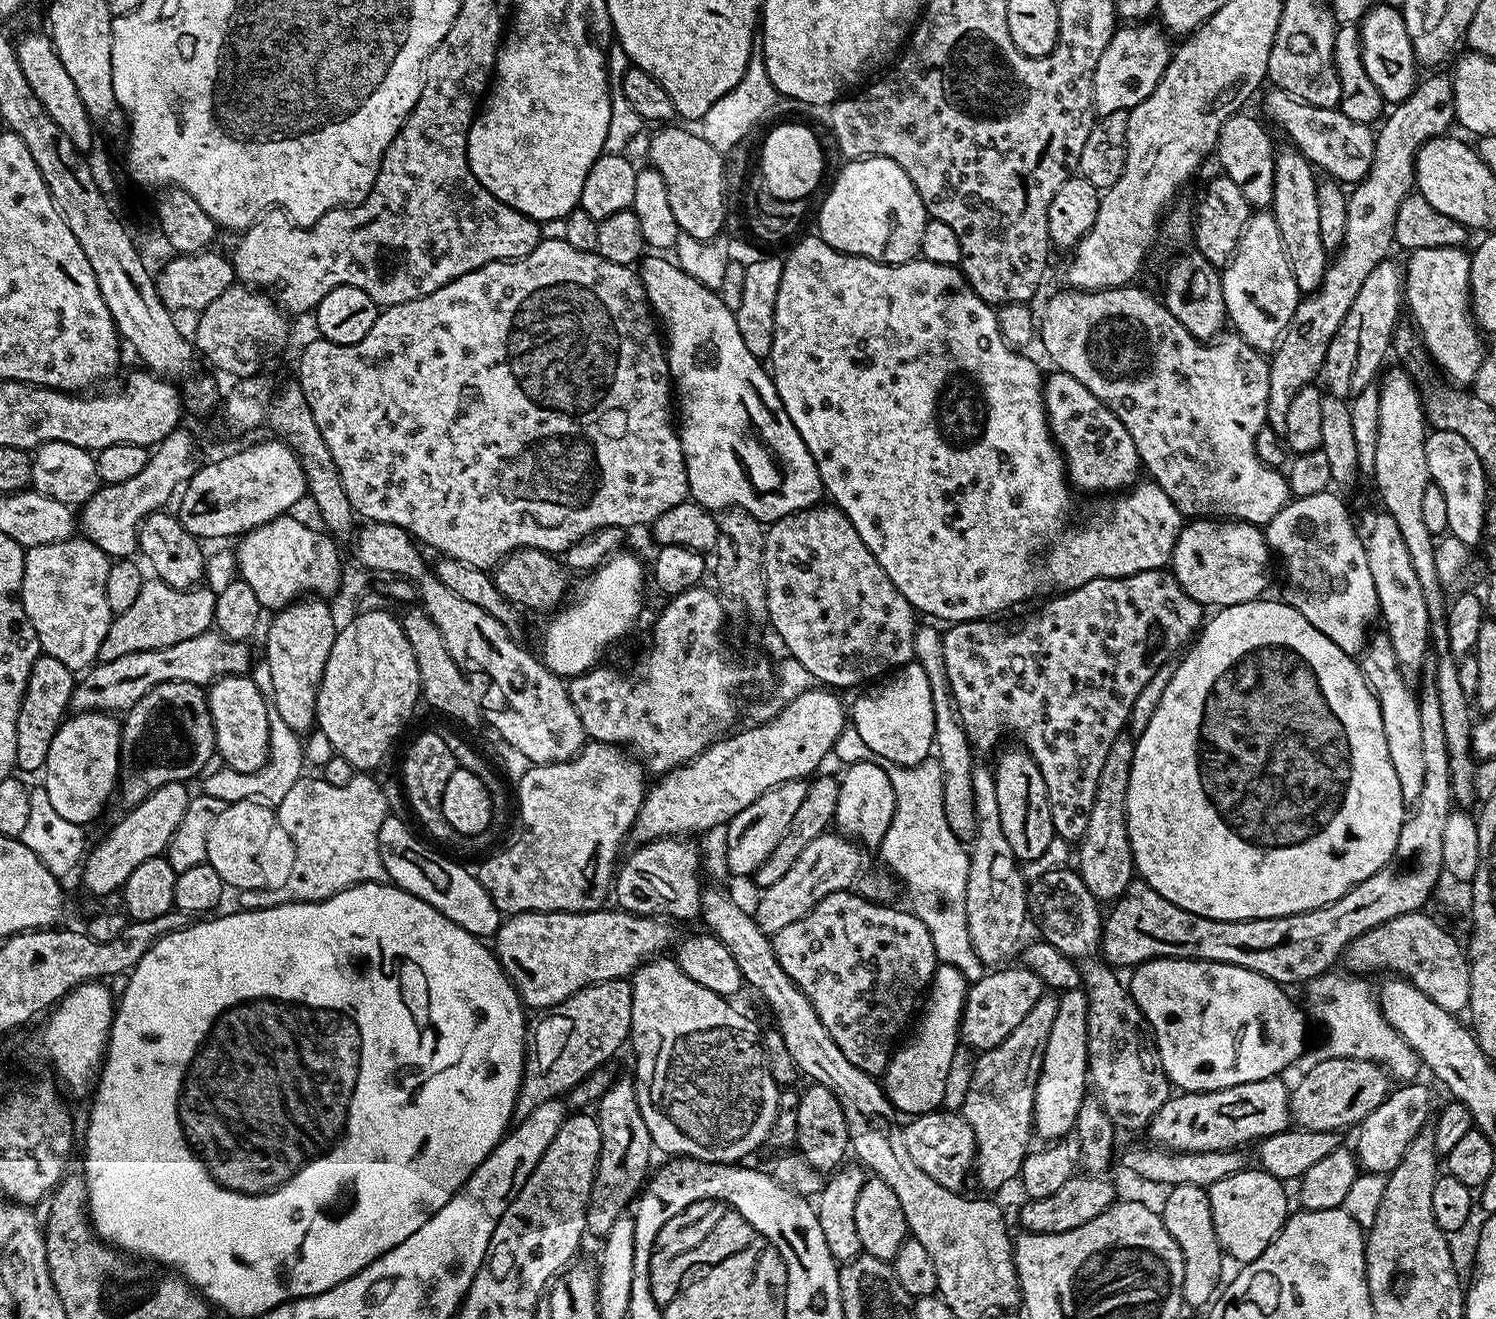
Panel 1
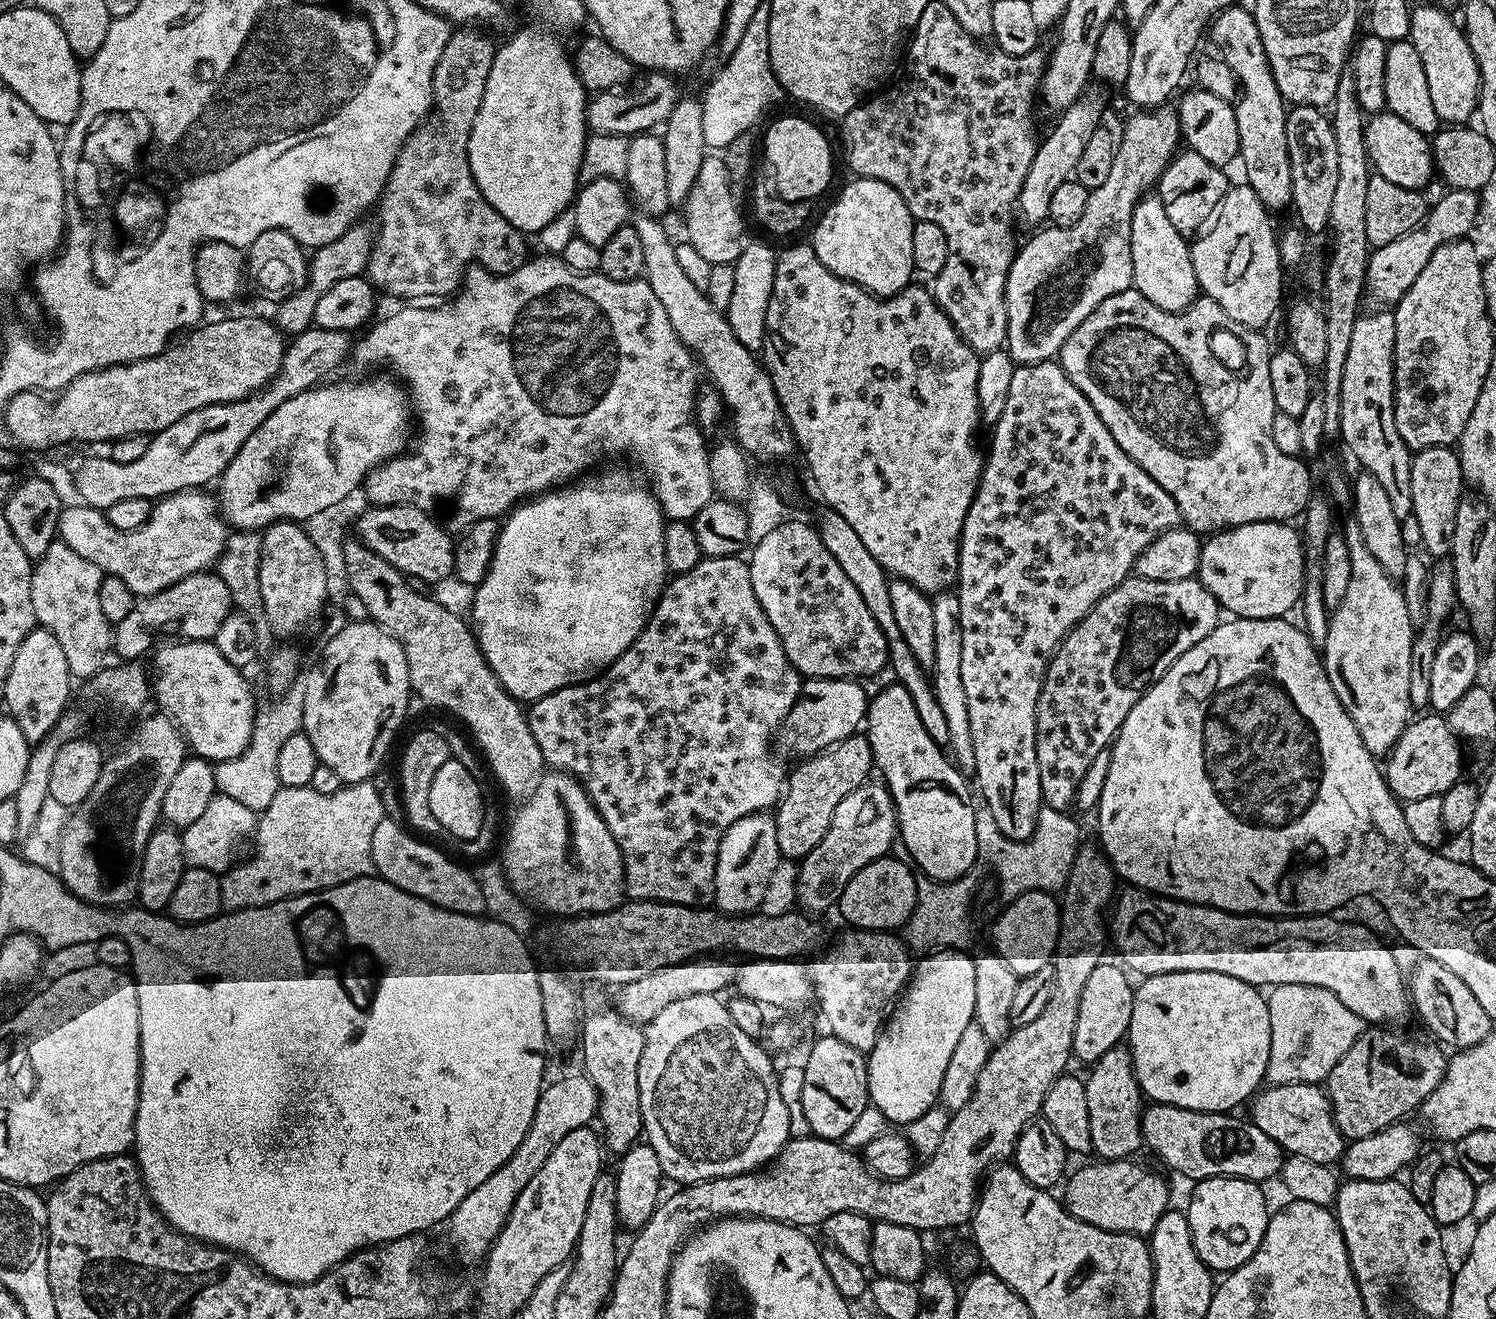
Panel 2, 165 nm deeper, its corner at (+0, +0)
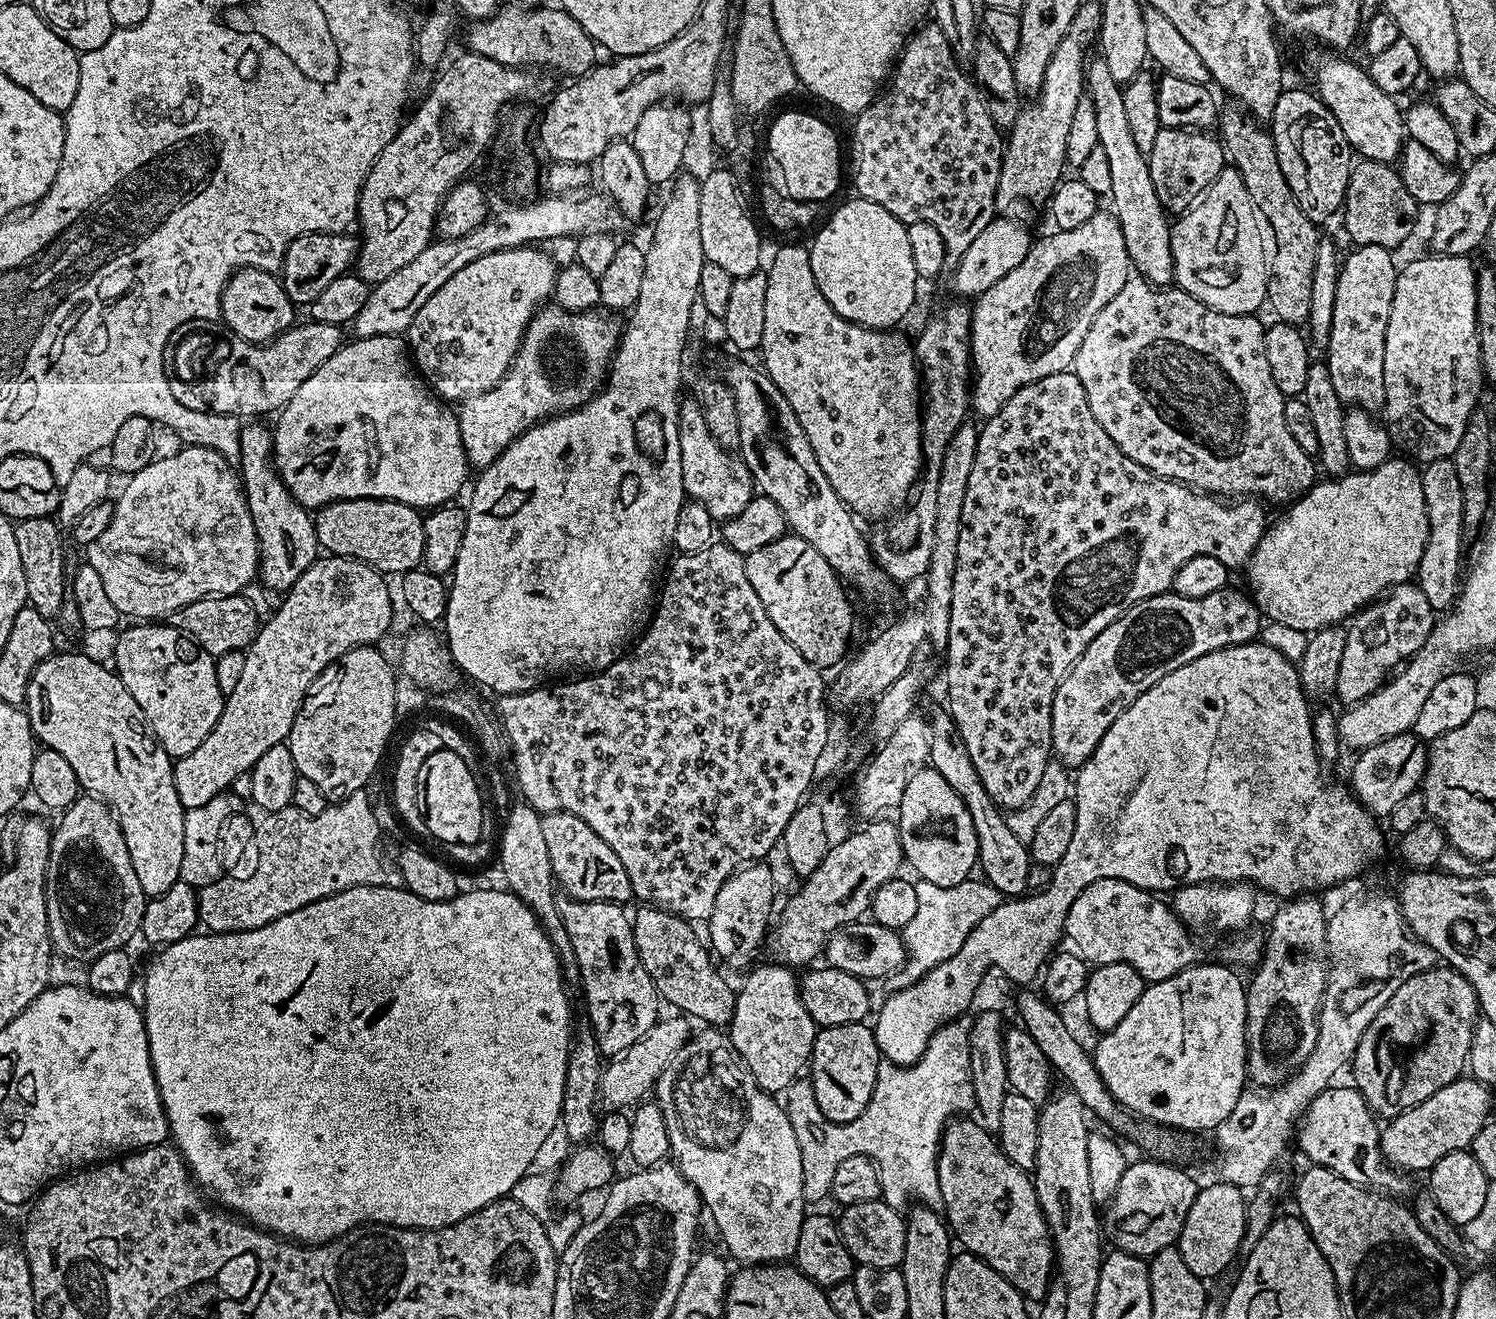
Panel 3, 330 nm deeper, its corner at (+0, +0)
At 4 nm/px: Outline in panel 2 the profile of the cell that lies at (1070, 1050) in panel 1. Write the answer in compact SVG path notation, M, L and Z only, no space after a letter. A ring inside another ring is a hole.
M1101 962L1090 973L1090 979L1082 990L1082 1002L1078 1005L1078 1023L1075 1024L1072 1035L1072 1055L1085 1066L1095 1064L1102 1058L1102 1054L1106 1054L1106 1050L1117 1047L1128 1034L1130 1014L1136 1001L1134 984L1133 981L1128 981L1129 973L1117 964Z

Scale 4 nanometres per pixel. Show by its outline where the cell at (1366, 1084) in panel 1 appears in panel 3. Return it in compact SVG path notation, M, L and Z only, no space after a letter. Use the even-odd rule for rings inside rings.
M1435 966L1415 974L1408 982L1403 982L1386 1002L1386 1006L1378 1011L1374 1022L1366 1026L1350 1061L1351 1083L1380 1118L1396 1117L1418 1106L1418 1102L1426 1102L1426 1098L1442 1090L1442 1086L1461 1079L1468 1063L1472 1029L1475 1028L1477 1019L1478 1005L1474 986L1466 982L1461 972L1447 966Z

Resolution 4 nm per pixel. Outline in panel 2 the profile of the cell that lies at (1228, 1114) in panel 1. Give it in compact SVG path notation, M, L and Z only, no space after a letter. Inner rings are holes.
M1274 1084L1257 1091L1250 1107L1252 1123L1278 1142L1285 1153L1325 1166L1335 1165L1343 1156L1346 1141L1332 1117L1328 1093L1320 1084Z

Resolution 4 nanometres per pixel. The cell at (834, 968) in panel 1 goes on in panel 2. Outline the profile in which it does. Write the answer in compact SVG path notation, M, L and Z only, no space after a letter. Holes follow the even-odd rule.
M845 930L829 956L817 955L806 967L815 1003L828 1023L827 1031L865 1054L871 1052L886 1017L912 978L910 948L895 931Z

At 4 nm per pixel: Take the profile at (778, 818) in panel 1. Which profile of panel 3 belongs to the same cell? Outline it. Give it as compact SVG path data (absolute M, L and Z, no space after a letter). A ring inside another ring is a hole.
M753 862L732 873L722 890L718 890L712 916L706 921L708 936L712 939L710 948L717 957L744 956L747 952L754 951L759 944L761 947L765 943L766 933L774 916L772 899L775 898L776 891L778 885L773 879L773 869L767 863Z

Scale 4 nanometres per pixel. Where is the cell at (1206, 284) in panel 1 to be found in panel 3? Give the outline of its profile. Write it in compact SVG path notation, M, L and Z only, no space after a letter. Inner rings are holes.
M1092 58L1086 64L1086 96L1094 106L1094 118L1098 126L1098 146L1106 150L1110 161L1111 211L1122 226L1122 238L1126 238L1126 250L1131 267L1136 268L1141 277L1148 283L1157 286L1168 286L1173 283L1172 261L1174 250L1170 246L1172 224L1166 210L1154 194L1154 182L1150 182L1147 155L1138 150L1134 136L1130 134L1130 122L1126 119L1126 102L1121 85L1110 78L1106 62Z

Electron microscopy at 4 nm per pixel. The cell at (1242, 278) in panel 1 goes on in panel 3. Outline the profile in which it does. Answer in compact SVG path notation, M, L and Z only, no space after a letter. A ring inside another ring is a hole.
M1231 166L1224 167L1203 196L1177 220L1180 221L1172 224L1170 238L1170 246L1174 250L1172 275L1175 283L1219 312L1259 313L1259 308L1263 309L1266 304L1268 264L1262 250L1262 238L1258 238L1258 222L1254 222L1254 206L1250 202L1246 182L1242 182L1242 174Z

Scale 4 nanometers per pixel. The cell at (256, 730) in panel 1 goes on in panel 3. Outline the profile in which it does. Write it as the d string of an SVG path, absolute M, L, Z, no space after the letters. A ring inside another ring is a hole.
M136 622L133 623L133 628L123 629L117 638L114 671L120 677L122 686L130 690L130 698L138 702L152 735L168 751L169 756L179 758L190 754L190 750L198 750L198 746L202 746L202 738L206 738L206 734L214 730L224 709L226 693L218 686L213 656L179 627L167 628L164 624L167 623Z

